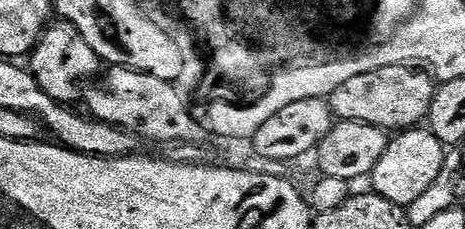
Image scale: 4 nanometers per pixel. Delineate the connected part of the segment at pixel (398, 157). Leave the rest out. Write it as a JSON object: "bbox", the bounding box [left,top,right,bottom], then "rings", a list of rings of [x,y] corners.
{"bbox":[369,127,445,207],"rings":[[[416,127],[414,129],[404,129],[398,135],[392,136],[387,143],[385,155],[377,159],[377,167],[373,167],[369,178],[370,188],[389,203],[397,203],[404,207],[412,205],[441,175],[445,164],[443,158],[445,146],[437,139],[437,135],[431,133],[430,128]]]}

